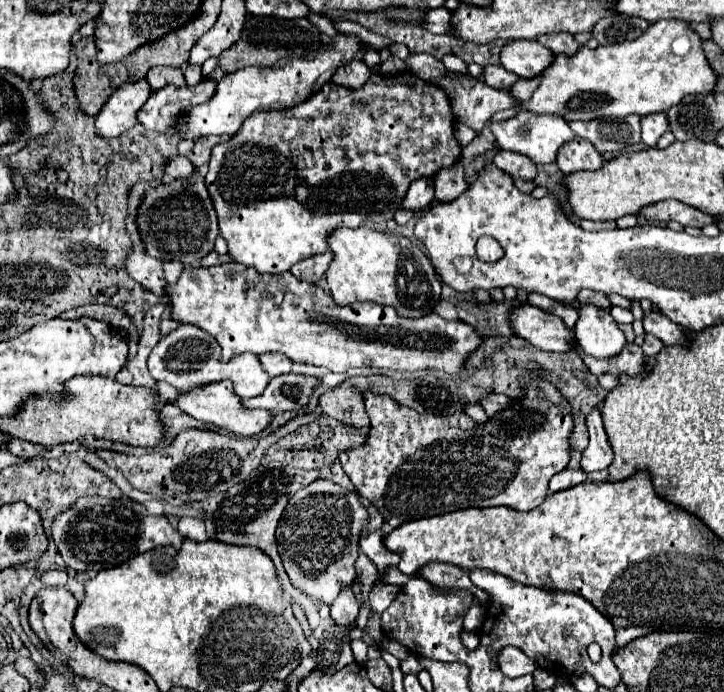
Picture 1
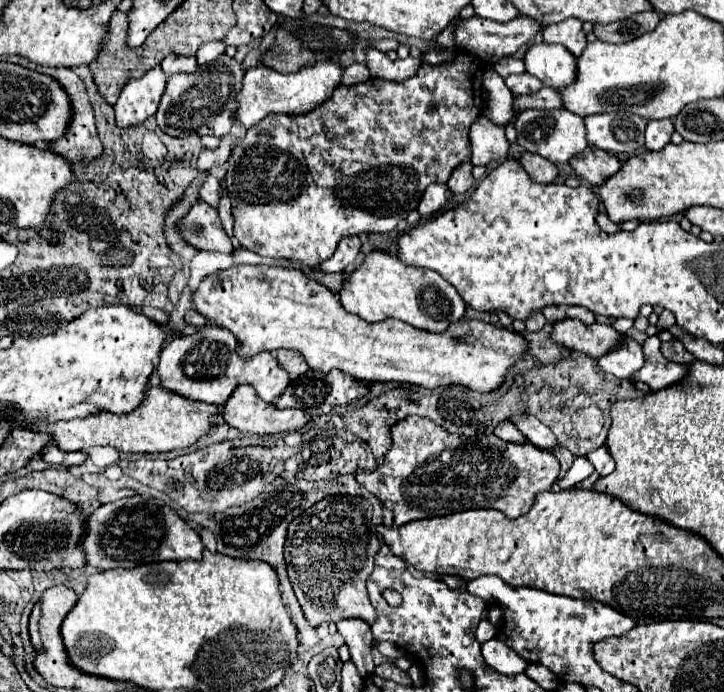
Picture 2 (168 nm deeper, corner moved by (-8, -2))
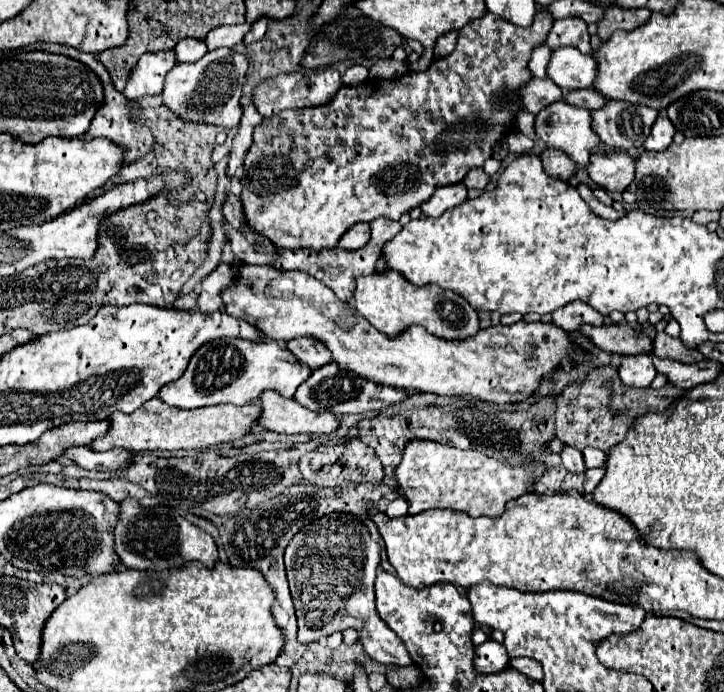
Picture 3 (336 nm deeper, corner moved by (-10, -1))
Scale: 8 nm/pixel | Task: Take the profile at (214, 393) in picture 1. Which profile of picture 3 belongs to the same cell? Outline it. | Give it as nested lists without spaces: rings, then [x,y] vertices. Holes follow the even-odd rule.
[[[265,390],[257,402],[263,410],[263,414],[259,416],[259,426],[273,432],[331,434],[337,430],[341,420],[331,412],[307,410],[299,406],[295,400],[287,400],[273,390]]]

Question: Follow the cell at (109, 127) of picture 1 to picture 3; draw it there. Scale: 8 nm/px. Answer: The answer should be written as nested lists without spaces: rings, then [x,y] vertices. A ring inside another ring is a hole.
[[[173,50],[153,52],[139,58],[137,66],[131,70],[131,78],[123,90],[129,100],[139,100],[143,96],[157,96],[163,90],[163,80],[167,72],[177,64]]]

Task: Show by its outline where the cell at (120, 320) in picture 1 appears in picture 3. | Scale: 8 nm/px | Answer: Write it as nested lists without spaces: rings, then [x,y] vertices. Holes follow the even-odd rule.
[[[193,290],[193,292],[189,292],[189,294],[181,296],[181,298],[177,298],[169,308],[175,308],[175,310],[191,310],[195,306],[197,306],[197,290]]]

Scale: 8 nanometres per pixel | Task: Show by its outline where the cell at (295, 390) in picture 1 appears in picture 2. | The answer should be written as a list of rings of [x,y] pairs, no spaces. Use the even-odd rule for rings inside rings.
[[[307,371],[305,375],[293,379],[291,387],[285,391],[285,395],[281,399],[277,399],[277,407],[281,409],[289,409],[289,407],[301,407],[305,411],[309,411],[313,417],[331,413],[335,407],[339,405],[349,405],[353,401],[359,401],[361,397],[365,397],[369,393],[369,385],[361,383],[361,381],[351,381],[347,375],[341,375],[341,371],[331,371],[331,373],[321,373],[321,371]]]

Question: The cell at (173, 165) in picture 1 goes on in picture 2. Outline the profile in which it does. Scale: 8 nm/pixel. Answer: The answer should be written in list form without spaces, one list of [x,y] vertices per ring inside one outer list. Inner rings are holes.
[[[209,175],[207,179],[205,179],[205,183],[203,183],[203,187],[201,187],[201,199],[205,201],[205,203],[209,203],[211,207],[217,207],[217,203],[219,203],[219,181],[213,177],[213,175]]]

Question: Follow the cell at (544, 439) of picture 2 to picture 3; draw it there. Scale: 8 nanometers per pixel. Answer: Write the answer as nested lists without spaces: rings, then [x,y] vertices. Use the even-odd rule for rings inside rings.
[[[563,446],[563,450],[561,450],[559,456],[561,456],[563,466],[565,466],[571,474],[575,474],[575,472],[585,472],[585,470],[587,470],[585,464],[583,464],[583,456],[581,456],[579,450],[575,450],[575,448],[571,448],[571,446]]]

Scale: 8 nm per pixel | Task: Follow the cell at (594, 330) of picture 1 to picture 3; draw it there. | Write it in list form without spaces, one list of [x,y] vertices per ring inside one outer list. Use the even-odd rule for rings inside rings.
[[[651,354],[621,356],[617,372],[619,372],[621,382],[633,388],[647,388],[657,374],[651,362]]]

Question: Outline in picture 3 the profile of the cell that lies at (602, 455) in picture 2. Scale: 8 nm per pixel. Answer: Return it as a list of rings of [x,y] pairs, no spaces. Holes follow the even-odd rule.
[[[605,466],[589,468],[589,470],[585,472],[585,492],[583,492],[585,496],[591,496],[591,492],[595,490],[595,486],[601,482],[603,474],[605,474]]]

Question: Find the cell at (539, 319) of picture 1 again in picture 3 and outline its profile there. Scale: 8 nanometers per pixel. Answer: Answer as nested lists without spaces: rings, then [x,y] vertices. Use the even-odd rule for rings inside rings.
[[[629,324],[581,326],[579,332],[587,336],[597,348],[611,354],[649,354],[653,350],[653,342],[649,340],[649,336],[631,328]]]

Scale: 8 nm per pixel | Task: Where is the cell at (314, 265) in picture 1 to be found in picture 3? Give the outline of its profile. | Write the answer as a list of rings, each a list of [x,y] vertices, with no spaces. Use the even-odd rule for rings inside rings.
[[[359,222],[357,226],[353,226],[351,230],[347,230],[347,234],[343,234],[343,238],[339,240],[339,248],[341,250],[359,250],[369,242],[369,224],[367,222]]]

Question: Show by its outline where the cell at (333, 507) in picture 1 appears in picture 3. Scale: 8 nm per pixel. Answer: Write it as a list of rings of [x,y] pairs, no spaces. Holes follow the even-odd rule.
[[[331,512],[325,514],[317,520],[311,522],[313,526],[303,526],[299,534],[289,542],[285,550],[285,568],[287,568],[287,580],[297,612],[297,622],[299,622],[299,642],[309,644],[317,642],[321,636],[329,636],[333,632],[343,632],[345,628],[355,628],[359,632],[359,640],[365,648],[365,652],[381,662],[381,664],[393,664],[393,666],[409,666],[411,658],[407,654],[407,648],[403,642],[387,628],[387,624],[379,618],[375,610],[375,592],[373,592],[373,582],[377,576],[379,568],[379,556],[381,548],[379,544],[371,538],[367,526],[351,514],[345,512]]]

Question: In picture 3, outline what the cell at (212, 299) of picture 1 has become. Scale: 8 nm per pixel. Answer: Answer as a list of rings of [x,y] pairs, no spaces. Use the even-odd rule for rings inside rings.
[[[237,264],[237,278],[235,282],[221,292],[223,306],[227,314],[235,318],[243,318],[257,326],[257,330],[271,338],[271,340],[283,340],[289,342],[299,336],[311,336],[317,338],[331,350],[333,360],[343,366],[343,370],[351,370],[359,374],[361,378],[367,378],[371,382],[379,382],[383,386],[395,386],[403,388],[407,392],[431,392],[431,394],[443,394],[443,396],[473,396],[481,398],[485,402],[495,404],[507,404],[507,402],[523,402],[527,396],[531,396],[539,380],[547,376],[553,368],[561,366],[561,362],[575,360],[585,362],[589,360],[589,354],[575,348],[575,344],[569,340],[567,332],[553,326],[553,324],[525,324],[517,322],[511,326],[489,326],[487,330],[479,330],[479,334],[463,340],[441,340],[433,334],[427,334],[423,326],[409,326],[399,338],[387,338],[385,334],[379,334],[351,304],[341,302],[335,298],[335,292],[327,286],[323,286],[317,278],[311,278],[309,274],[299,272],[281,272],[273,266],[251,266],[251,264]]]

